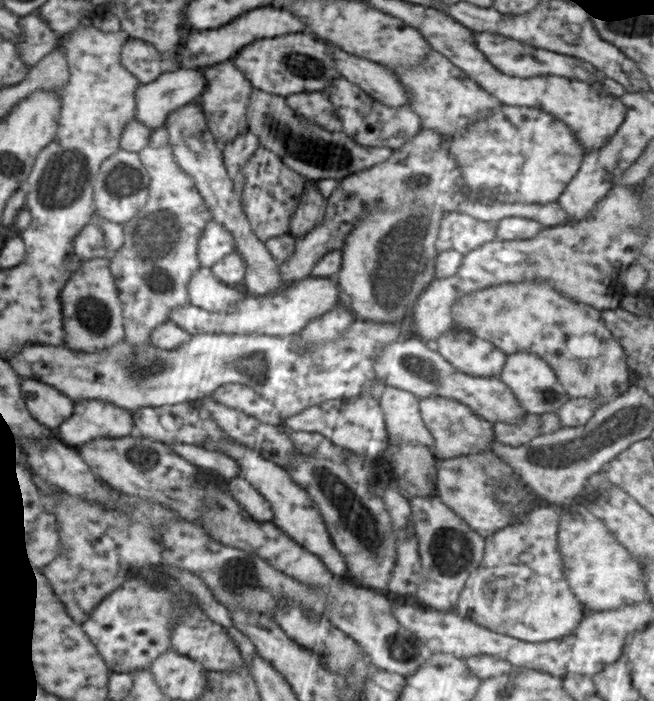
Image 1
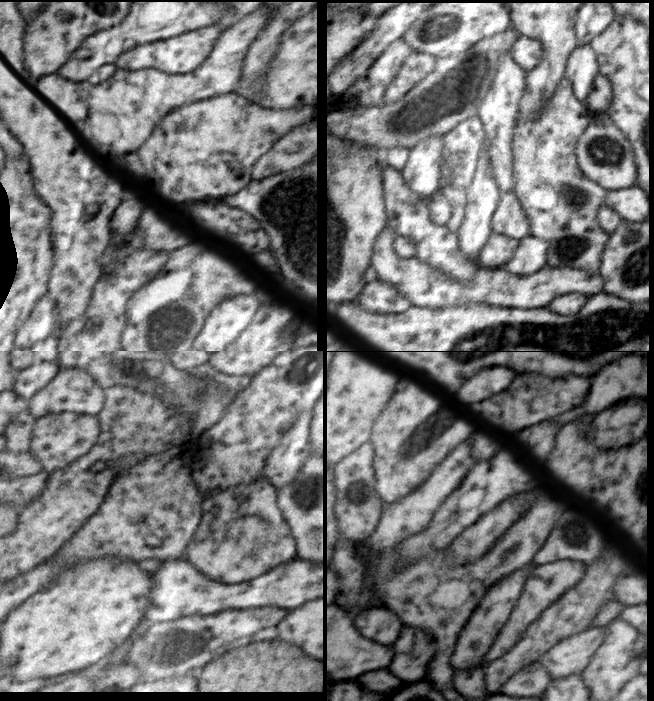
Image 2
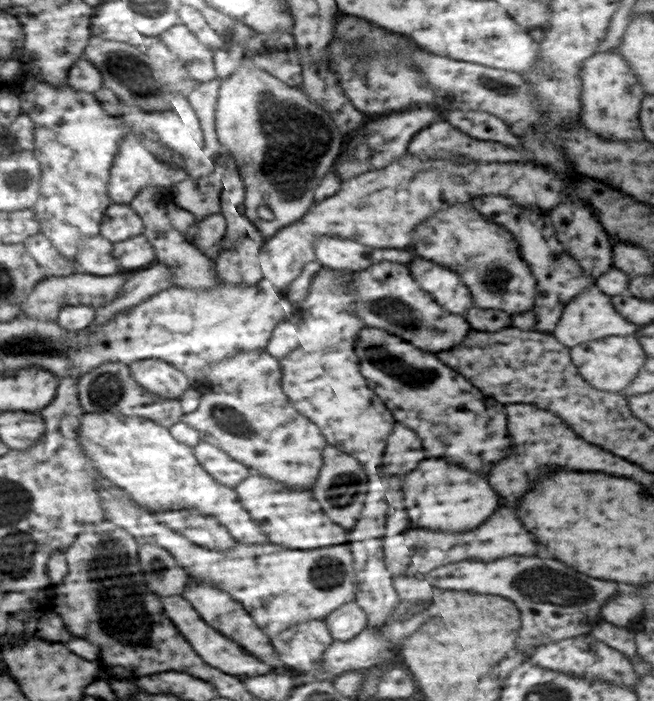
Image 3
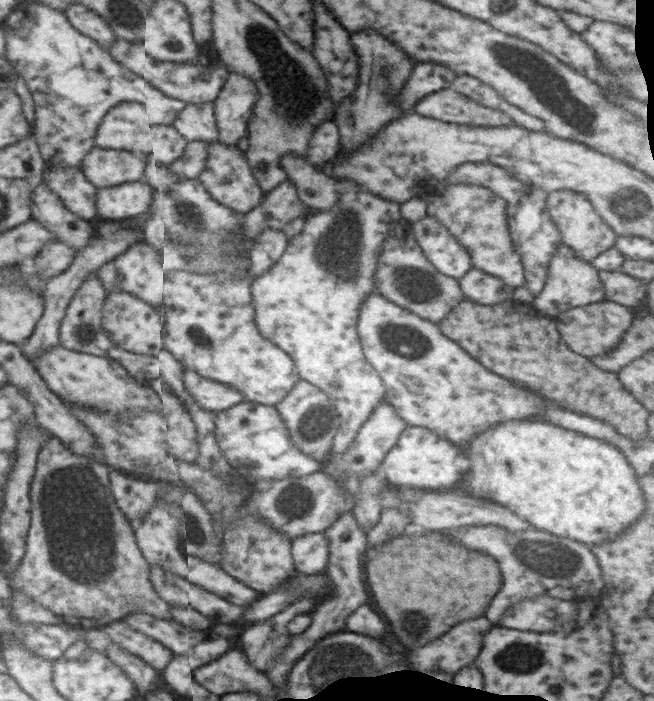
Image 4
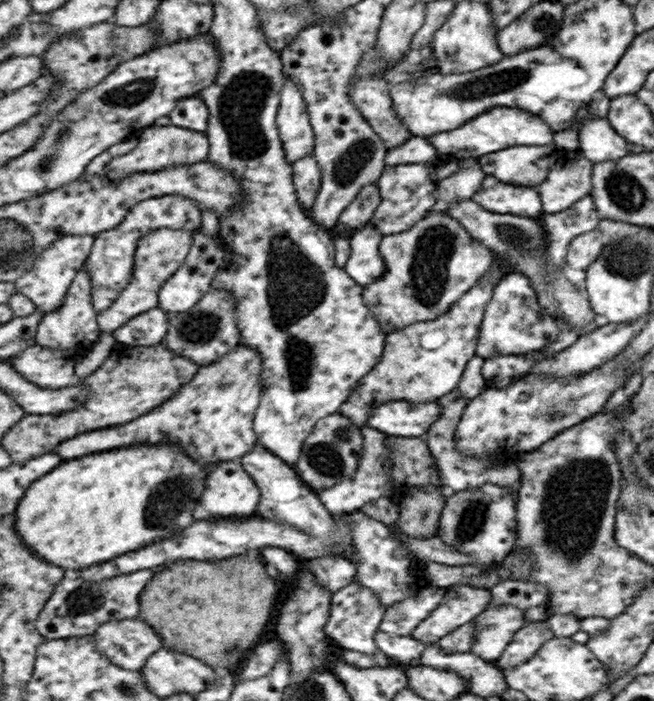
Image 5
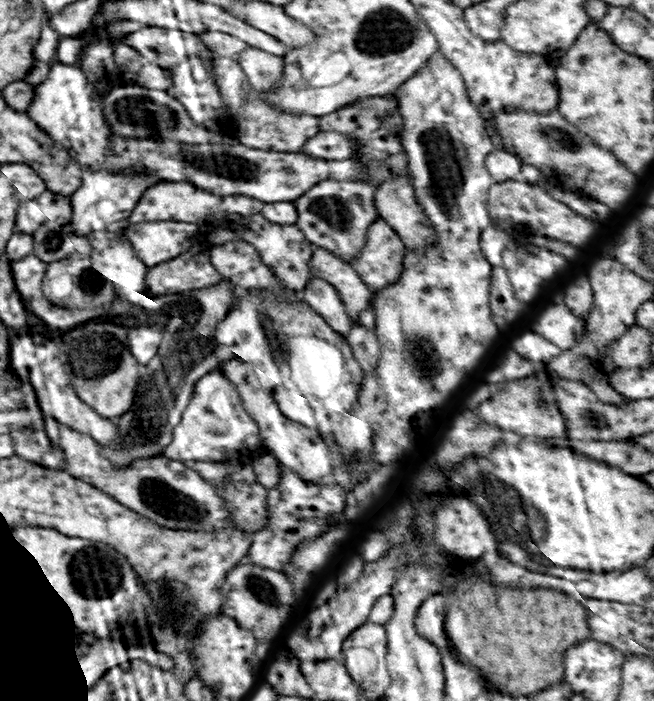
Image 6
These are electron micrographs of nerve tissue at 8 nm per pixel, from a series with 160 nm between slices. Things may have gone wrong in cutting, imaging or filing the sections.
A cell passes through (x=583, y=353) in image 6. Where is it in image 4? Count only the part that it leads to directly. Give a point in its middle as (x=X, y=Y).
(x=582, y=230)

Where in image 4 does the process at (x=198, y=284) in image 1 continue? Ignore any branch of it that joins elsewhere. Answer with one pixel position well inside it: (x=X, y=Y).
(x=69, y=184)

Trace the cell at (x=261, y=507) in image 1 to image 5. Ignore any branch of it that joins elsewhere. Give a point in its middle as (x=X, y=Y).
(x=392, y=418)

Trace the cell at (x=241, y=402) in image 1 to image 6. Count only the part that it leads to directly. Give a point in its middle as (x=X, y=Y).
(x=218, y=429)

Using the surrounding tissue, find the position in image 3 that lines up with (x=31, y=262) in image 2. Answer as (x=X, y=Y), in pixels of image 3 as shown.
(x=610, y=181)

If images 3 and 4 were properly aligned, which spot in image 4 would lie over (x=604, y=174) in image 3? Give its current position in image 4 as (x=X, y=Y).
(x=606, y=145)

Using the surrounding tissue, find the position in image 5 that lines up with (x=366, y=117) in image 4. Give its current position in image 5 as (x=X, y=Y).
(x=260, y=150)

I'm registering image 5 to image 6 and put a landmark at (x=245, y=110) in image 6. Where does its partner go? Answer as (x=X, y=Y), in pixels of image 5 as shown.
(x=433, y=41)

